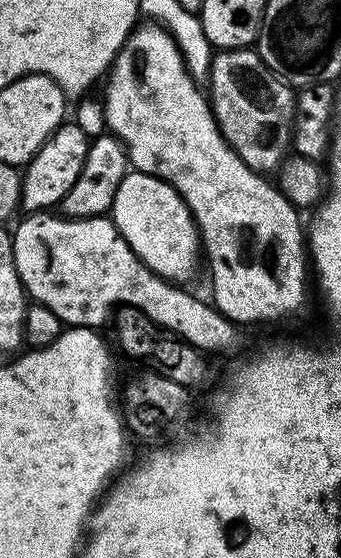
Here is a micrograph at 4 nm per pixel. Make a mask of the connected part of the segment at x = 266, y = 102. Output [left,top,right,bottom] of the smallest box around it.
[206,47,293,173]

